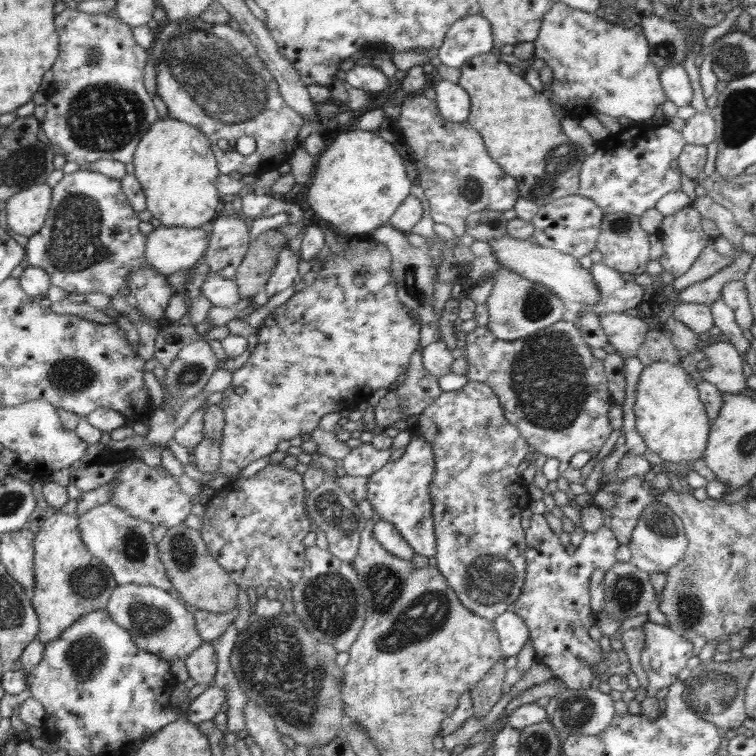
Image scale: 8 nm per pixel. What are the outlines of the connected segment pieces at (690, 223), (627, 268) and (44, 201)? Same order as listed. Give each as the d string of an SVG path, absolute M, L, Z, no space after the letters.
M690 207L664 216L658 230L664 254L659 259L666 273L682 276L696 262L700 252L714 240L702 229L702 215Z
M606 213L602 217L597 248L602 253L602 263L618 273L642 274L650 259L648 232L640 225L640 217L621 213Z
M35 184L13 194L6 201L7 224L16 234L30 238L40 231L46 220L52 188Z

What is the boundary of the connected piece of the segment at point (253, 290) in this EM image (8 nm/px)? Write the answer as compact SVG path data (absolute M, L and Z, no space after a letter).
M269 229L249 242L248 250L234 278L240 298L254 298L265 289L277 266L278 254L286 246L288 238L277 229Z

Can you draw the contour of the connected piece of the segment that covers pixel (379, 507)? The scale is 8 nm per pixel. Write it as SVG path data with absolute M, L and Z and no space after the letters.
M412 436L401 458L389 461L367 478L365 497L380 519L390 522L414 552L428 558L436 553L431 500L431 484L437 472L435 453L422 436Z

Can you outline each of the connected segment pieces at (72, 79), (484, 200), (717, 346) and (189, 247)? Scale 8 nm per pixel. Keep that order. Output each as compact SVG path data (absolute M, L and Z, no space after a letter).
M77 8L64 10L55 16L58 39L61 41L60 55L52 66L54 80L52 96L44 104L46 116L41 121L41 128L48 138L51 149L68 162L79 165L95 160L118 160L133 162L133 152L140 139L150 126L159 120L152 96L143 83L144 68L150 56L149 50L141 48L133 36L133 30L118 15L117 8L100 14L86 14Z
M424 94L408 95L400 105L399 118L391 122L392 132L397 137L397 142L406 143L412 150L414 162L411 165L415 181L419 182L430 204L430 214L433 222L447 224L456 234L458 239L470 232L466 228L466 218L474 212L481 210L512 210L516 200L520 197L518 183L512 176L506 174L504 169L492 159L486 151L484 139L467 122L456 123L445 120L438 110L438 103L427 98Z
M730 341L706 343L703 351L706 360L696 371L696 376L722 392L740 393L746 388L744 360Z
M209 226L156 227L146 235L146 257L151 269L164 276L193 268L210 242Z

